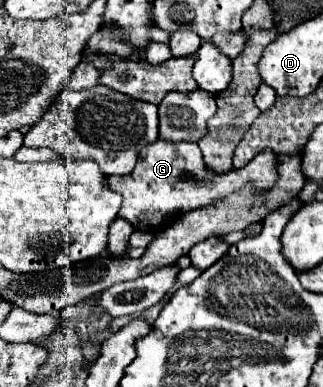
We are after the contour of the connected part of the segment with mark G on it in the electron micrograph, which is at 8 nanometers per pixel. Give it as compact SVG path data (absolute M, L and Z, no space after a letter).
M159 138L157 142L143 146L131 174L109 176L107 180L109 186L123 196L119 216L129 220L133 228L151 230L155 234L163 226L169 226L171 220L187 214L189 208L203 208L219 198L227 198L227 194L233 194L233 190L247 182L255 184L259 190L271 186L271 182L275 182L275 162L277 154L273 150L263 150L245 168L215 176L205 168L201 150L195 142L165 142Z

